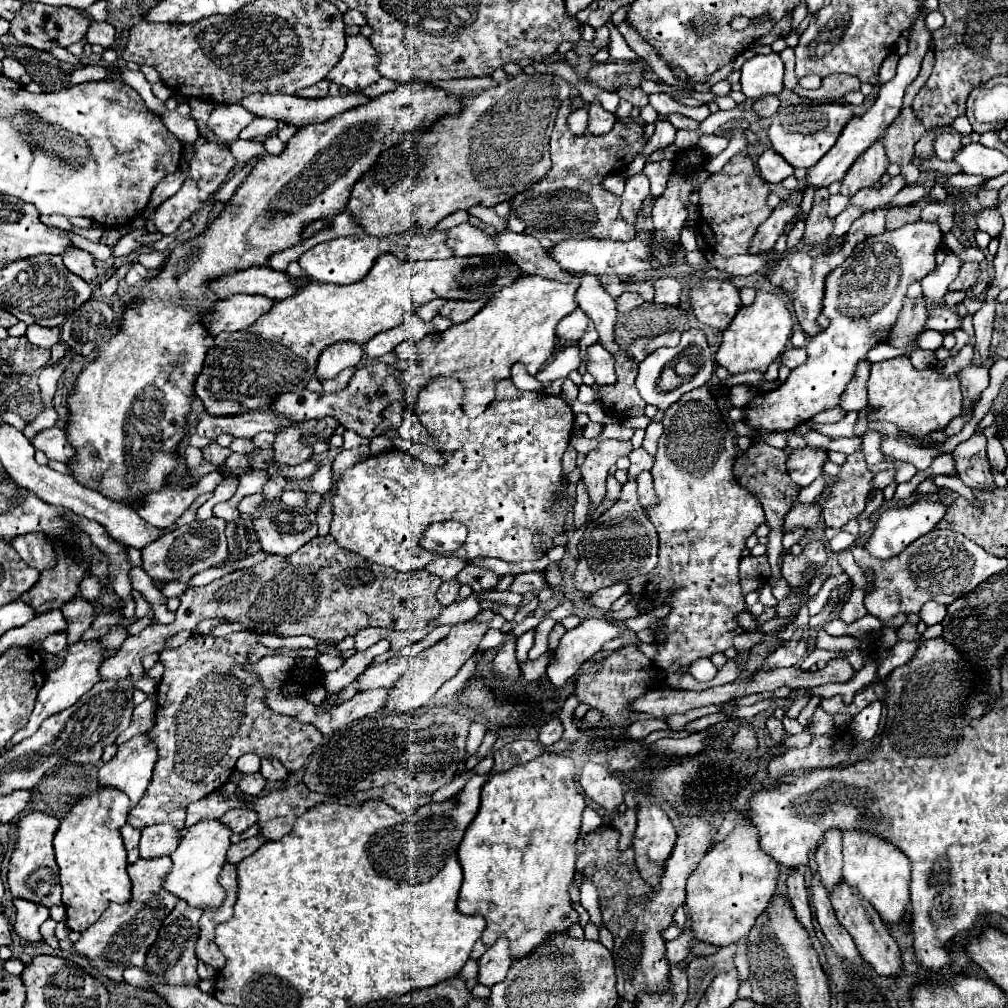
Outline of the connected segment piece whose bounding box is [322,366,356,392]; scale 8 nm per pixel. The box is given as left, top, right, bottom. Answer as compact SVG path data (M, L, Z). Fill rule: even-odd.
M350 366L348 370L342 370L342 372L340 372L336 378L332 378L332 380L324 378L324 382L322 382L324 390L326 390L326 392L338 392L338 390L342 390L342 388L348 384L348 380L352 378L354 372L356 372L356 368Z

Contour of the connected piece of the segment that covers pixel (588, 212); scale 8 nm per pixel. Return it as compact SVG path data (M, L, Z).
M562 104L558 110L558 118L550 136L550 158L552 161L552 170L538 180L536 184L528 186L524 192L516 194L512 198L512 210L508 216L508 228L522 232L522 234L532 234L534 238L538 238L540 242L548 242L548 244L556 244L568 238L602 238L602 240L632 240L636 238L636 228L628 222L622 220L620 216L620 196L614 196L612 192L604 190L600 186L600 182L609 174L614 174L624 169L629 161L633 161L636 154L642 150L642 146L646 144L646 140L642 138L642 128L638 122L634 120L618 120L614 124L614 128L610 130L610 134L604 136L592 136L590 132L584 132L582 136L574 136L568 126L566 126L566 118L572 112L572 108L568 104Z

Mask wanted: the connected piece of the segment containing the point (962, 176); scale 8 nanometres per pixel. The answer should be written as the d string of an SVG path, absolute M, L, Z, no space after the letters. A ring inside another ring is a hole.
M962 172L946 176L946 182L948 182L950 186L954 186L954 188L972 188L972 186L982 184L982 180L984 180L982 176L969 175Z

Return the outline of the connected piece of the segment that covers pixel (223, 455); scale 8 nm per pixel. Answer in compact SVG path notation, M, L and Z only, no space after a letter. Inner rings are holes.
M212 440L206 448L202 448L202 454L204 454L204 460L208 460L214 466L222 468L226 464L226 458L232 454L232 450L230 448L222 448L222 446L218 446L216 440Z

